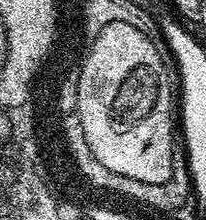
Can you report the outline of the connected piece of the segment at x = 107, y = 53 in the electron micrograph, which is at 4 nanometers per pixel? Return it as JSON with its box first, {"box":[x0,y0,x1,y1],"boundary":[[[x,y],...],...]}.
{"box":[77,23,176,183],"boundary":[[[108,23],[91,43],[85,52],[79,71],[77,105],[80,119],[86,124],[86,137],[94,145],[94,154],[102,157],[106,165],[118,168],[118,173],[129,173],[130,179],[138,179],[141,183],[164,183],[172,175],[172,149],[176,144],[176,97],[170,94],[170,77],[166,74],[166,65],[162,62],[162,53],[159,46],[150,38],[149,32],[132,27],[132,23]]]}

